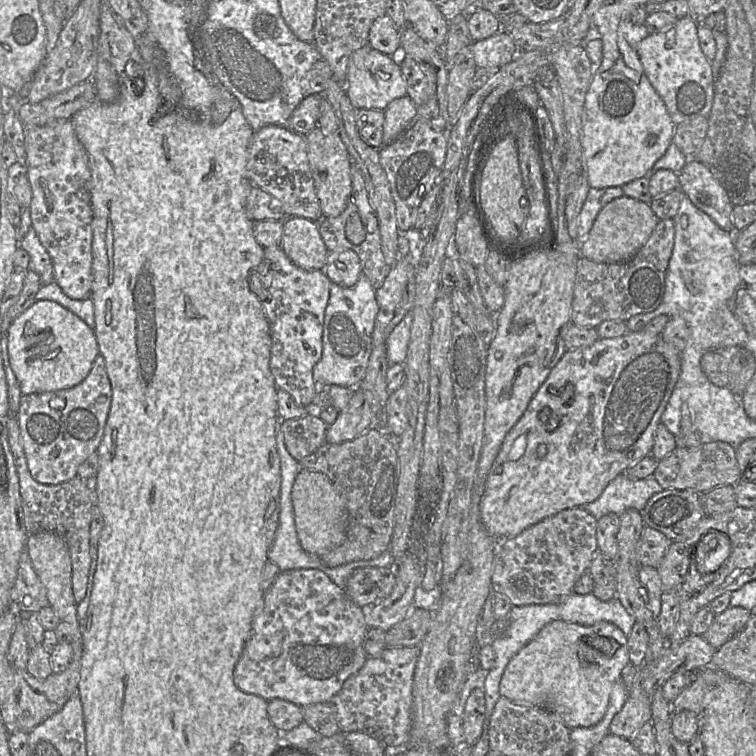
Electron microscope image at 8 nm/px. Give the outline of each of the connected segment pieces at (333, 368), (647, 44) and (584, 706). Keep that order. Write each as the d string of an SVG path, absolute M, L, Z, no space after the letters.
M364 274L350 288L331 282L329 300L324 313L322 356L313 367L313 379L318 387L335 384L357 388L360 385L371 354L371 335L378 311L376 290Z
M689 15L679 18L667 30L649 34L637 45L637 53L650 83L661 97L675 125L698 118L709 118L714 102L715 77L711 62L703 53L698 38L698 24Z
M554 620L521 648L509 661L500 681L500 695L522 705L547 709L571 728L590 727L605 715L613 685L630 663L628 638L616 625L600 622L592 626Z

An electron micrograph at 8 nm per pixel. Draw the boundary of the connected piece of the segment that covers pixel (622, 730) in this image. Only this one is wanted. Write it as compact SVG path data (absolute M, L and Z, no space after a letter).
M627 697L622 709L613 717L609 733L627 740L633 738L636 732L647 722L651 721L650 697Z

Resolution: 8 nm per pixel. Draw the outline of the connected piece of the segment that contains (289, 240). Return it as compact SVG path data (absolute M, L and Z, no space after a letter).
M290 216L283 221L281 248L299 268L324 270L328 250L316 221Z

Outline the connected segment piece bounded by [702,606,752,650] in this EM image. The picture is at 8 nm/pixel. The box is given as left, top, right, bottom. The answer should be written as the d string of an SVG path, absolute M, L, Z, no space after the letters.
M729 607L715 616L712 624L702 637L716 650L744 628L752 612L742 607Z

